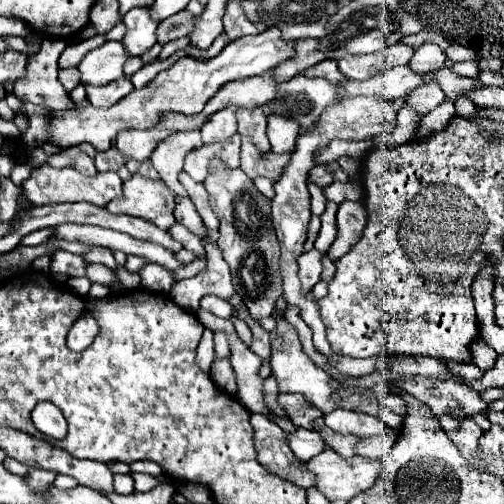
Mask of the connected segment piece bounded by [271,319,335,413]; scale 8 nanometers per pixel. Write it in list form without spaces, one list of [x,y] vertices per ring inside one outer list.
[[[279,319],[277,329],[275,329],[275,339],[277,339],[279,347],[271,347],[271,369],[273,369],[273,375],[279,383],[279,391],[281,393],[301,393],[313,405],[317,405],[323,413],[333,411],[335,403],[331,397],[333,397],[335,389],[331,387],[331,377],[323,369],[315,367],[313,361],[303,353],[297,329],[287,319]]]

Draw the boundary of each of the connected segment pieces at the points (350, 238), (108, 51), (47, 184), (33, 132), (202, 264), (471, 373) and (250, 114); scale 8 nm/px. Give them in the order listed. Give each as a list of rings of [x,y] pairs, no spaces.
[[[343,201],[337,211],[337,237],[327,251],[327,257],[333,257],[337,261],[343,257],[361,237],[363,227],[367,223],[367,211],[365,205],[359,201]]]
[[[107,41],[103,47],[89,51],[77,65],[81,81],[91,85],[107,85],[109,81],[125,77],[123,65],[129,59],[125,45],[119,41]]]
[[[41,165],[31,171],[31,177],[23,183],[23,195],[31,205],[47,205],[47,203],[75,203],[75,201],[89,201],[97,207],[105,207],[111,199],[119,197],[123,193],[121,189],[121,177],[113,171],[97,173],[95,177],[87,177],[75,167],[61,167],[55,169],[51,165]]]
[[[267,27],[263,33],[247,35],[241,39],[231,41],[223,47],[223,51],[213,59],[193,59],[193,57],[181,57],[171,69],[161,71],[151,83],[147,83],[143,89],[131,91],[127,97],[123,97],[117,105],[109,109],[99,109],[93,105],[83,105],[77,109],[65,109],[61,111],[49,111],[39,105],[23,103],[23,117],[27,119],[29,127],[21,135],[19,145],[25,151],[33,151],[39,147],[39,141],[49,141],[51,145],[59,149],[67,149],[71,145],[89,143],[97,151],[109,149],[113,137],[121,129],[147,129],[149,125],[157,123],[157,117],[165,111],[179,111],[185,115],[195,115],[203,109],[203,105],[219,91],[219,87],[227,81],[239,81],[255,75],[269,73],[273,67],[285,63],[287,59],[295,57],[293,41],[285,41],[281,37],[279,27]]]
[[[203,255],[201,258],[197,258],[186,266],[178,269],[177,271],[172,271],[174,281],[180,281],[183,279],[191,278],[197,275],[201,270],[203,270],[207,265],[207,255]]]
[[[449,363],[449,369],[451,369],[451,373],[457,373],[457,375],[461,375],[467,381],[481,379],[483,373],[485,373],[485,369],[481,369],[477,365],[471,365],[471,363],[469,365],[453,365],[453,363]]]
[[[255,107],[255,109],[237,109],[237,121],[239,121],[239,133],[245,133],[251,137],[253,145],[257,145],[259,149],[269,151],[269,141],[265,137],[265,113],[263,107]]]

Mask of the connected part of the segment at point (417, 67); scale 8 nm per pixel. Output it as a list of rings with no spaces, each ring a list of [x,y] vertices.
[[[425,43],[419,49],[415,49],[415,55],[409,61],[409,67],[419,73],[431,73],[443,69],[445,65],[447,65],[447,57],[443,49],[435,43]]]

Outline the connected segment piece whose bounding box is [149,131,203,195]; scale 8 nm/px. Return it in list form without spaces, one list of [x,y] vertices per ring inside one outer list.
[[[199,131],[173,133],[167,139],[163,139],[161,143],[157,143],[153,155],[149,157],[153,167],[159,171],[161,179],[165,181],[165,185],[169,185],[169,189],[175,195],[185,195],[185,189],[177,177],[183,169],[185,153],[189,153],[189,149],[195,149],[201,143],[203,141],[201,141]]]

